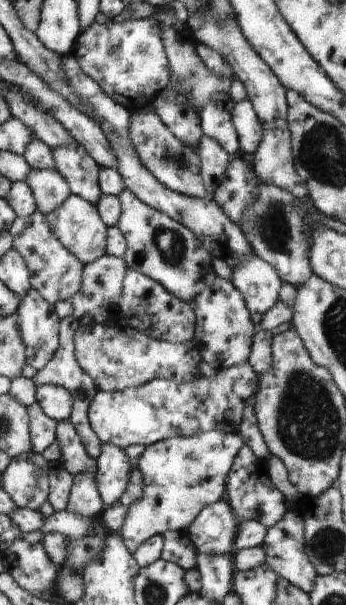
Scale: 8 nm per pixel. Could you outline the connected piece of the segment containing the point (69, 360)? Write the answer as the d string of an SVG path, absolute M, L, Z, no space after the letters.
M73 315L64 317L60 320L60 329L58 332L58 347L55 350L53 358L45 366L38 370L32 378L36 386L49 382L53 385L61 385L73 393L74 404L73 414L70 416L70 421L73 423L85 450L88 452L90 457L96 459L101 452L102 442L98 439L95 431L91 428L88 419L88 408L91 404L94 394L98 391L94 380L79 366L74 353L74 334L75 331L80 327L79 321L75 320Z

